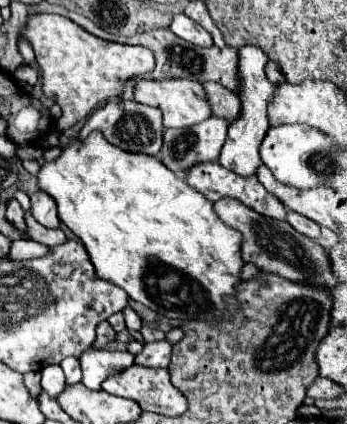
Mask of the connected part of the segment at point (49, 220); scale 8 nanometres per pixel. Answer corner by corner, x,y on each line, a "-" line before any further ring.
37,190
35,194
31,194
31,214
45,228
59,228
61,224
57,216
55,200
51,200
51,196
47,196
47,192
43,190

